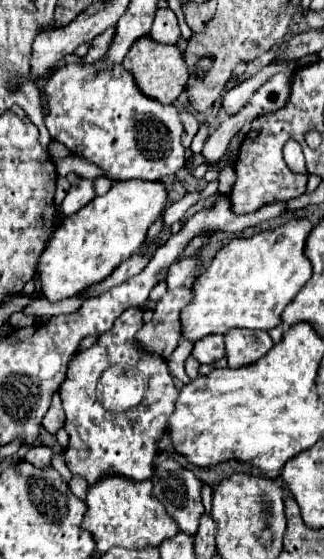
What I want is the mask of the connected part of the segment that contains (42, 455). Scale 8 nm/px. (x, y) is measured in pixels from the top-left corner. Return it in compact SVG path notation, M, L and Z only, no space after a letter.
M30 447L28 455L26 455L26 461L40 469L50 467L50 459L52 459L52 451L48 447Z

